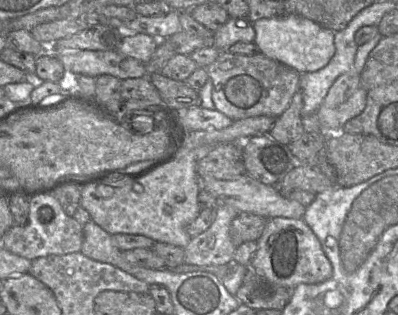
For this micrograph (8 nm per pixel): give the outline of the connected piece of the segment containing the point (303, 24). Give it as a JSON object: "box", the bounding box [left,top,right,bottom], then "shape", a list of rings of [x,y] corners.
{"box":[253,17,335,74],"shape":[[[304,17],[263,18],[253,22],[253,26],[256,33],[254,43],[259,48],[259,52],[292,67],[300,74],[321,69],[335,53],[335,32]]]}

